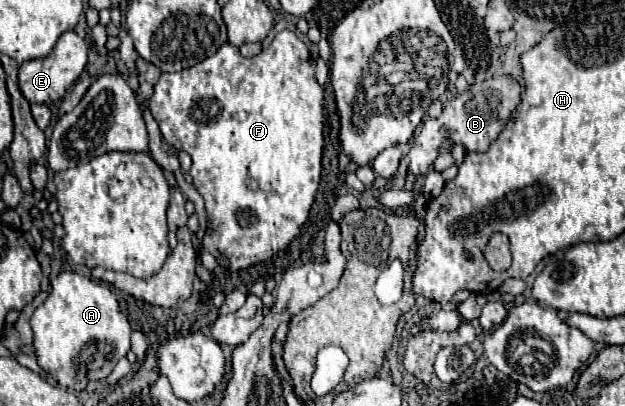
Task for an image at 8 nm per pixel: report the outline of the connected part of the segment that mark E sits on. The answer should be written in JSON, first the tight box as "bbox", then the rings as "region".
{"bbox":[19,31,87,103],"region":[[[67,31],[59,37],[53,53],[43,59],[27,61],[19,67],[19,89],[25,95],[29,103],[53,103],[65,95],[65,91],[79,79],[79,75],[85,71],[87,65],[87,45],[85,41],[75,33]]]}

